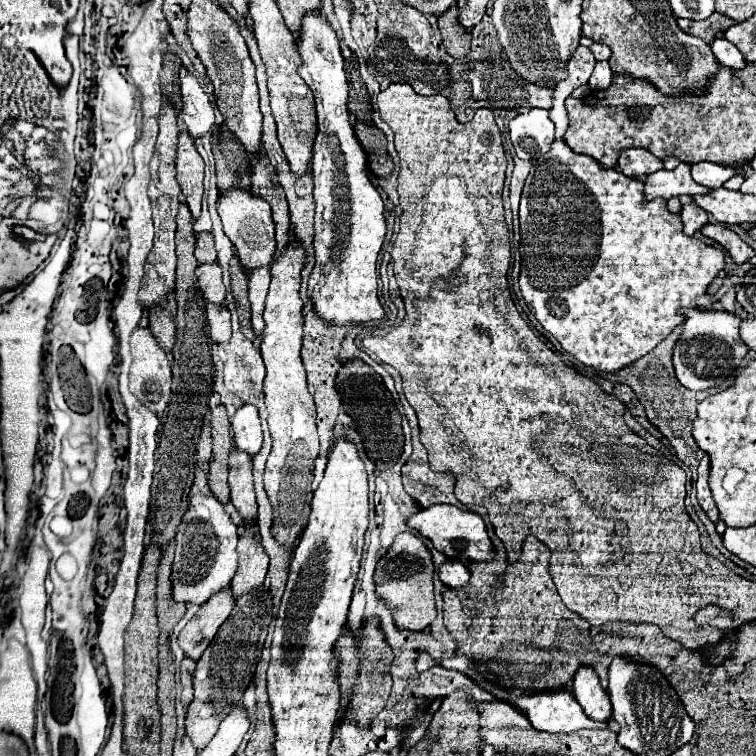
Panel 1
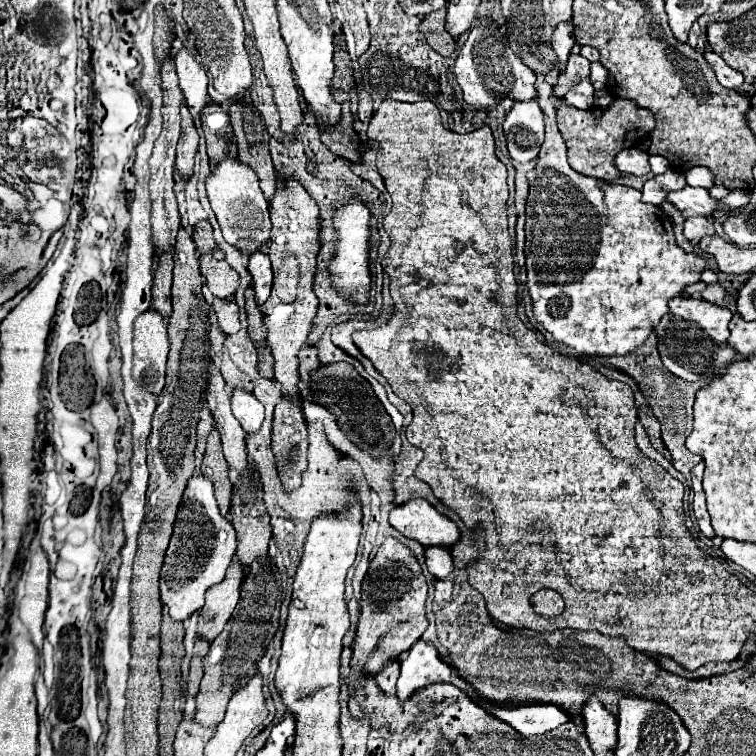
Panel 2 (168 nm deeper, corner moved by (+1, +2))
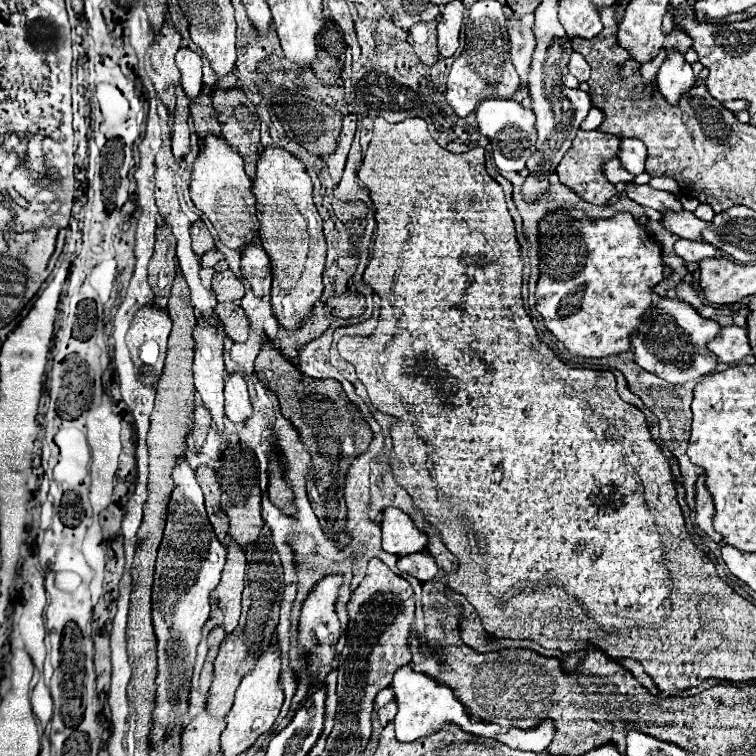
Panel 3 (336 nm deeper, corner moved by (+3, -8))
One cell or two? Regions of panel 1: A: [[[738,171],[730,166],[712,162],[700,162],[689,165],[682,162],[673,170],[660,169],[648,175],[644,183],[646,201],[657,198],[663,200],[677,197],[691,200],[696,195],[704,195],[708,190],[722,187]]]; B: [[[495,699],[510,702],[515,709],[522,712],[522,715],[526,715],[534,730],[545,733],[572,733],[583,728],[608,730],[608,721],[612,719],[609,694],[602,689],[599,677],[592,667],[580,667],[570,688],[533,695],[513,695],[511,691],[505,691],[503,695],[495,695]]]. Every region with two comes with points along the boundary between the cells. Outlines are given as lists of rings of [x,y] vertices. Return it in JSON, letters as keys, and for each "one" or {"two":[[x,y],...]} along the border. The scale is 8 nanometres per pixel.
{"A":{"two":[[690,166],[691,177],[708,189]]},"B":{"two":[[570,687],[574,698],[590,718],[607,722]]}}

